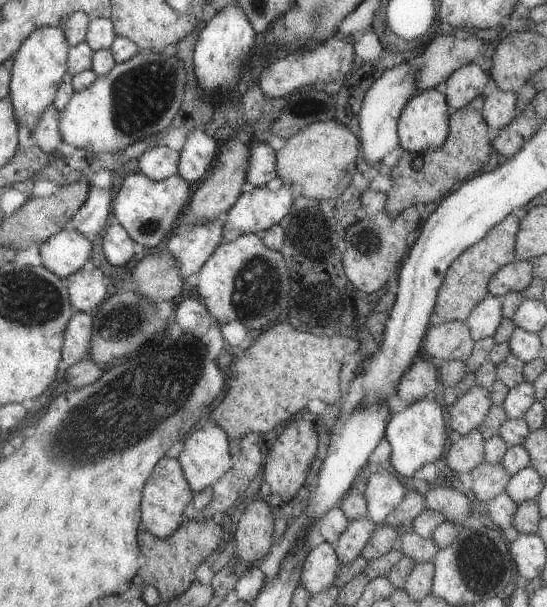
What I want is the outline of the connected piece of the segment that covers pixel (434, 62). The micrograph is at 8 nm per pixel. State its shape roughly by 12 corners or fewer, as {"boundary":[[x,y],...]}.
{"boundary":[[436,36],[386,70],[357,113],[359,155],[378,165],[399,146],[397,119],[416,92],[435,88],[486,45]]}

